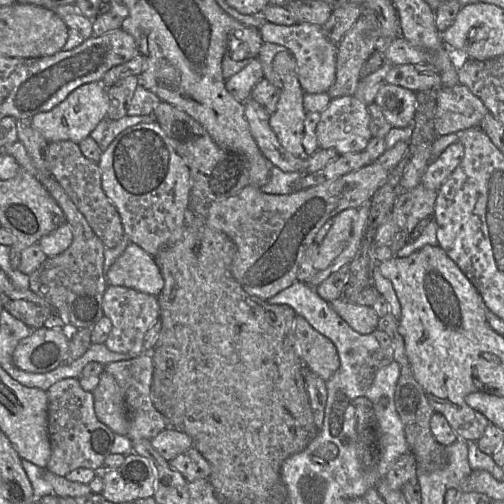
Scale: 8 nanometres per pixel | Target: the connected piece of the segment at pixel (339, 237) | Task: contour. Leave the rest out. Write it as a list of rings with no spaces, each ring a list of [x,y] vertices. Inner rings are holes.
[[[348,208],[333,218],[333,223],[326,236],[319,244],[314,268],[326,269],[345,249],[352,233],[353,222],[357,219],[358,208]]]

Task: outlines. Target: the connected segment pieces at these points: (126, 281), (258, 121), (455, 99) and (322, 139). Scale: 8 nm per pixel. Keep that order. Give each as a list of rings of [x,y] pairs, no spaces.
[[[131,242],[109,267],[105,278],[108,285],[128,287],[156,297],[164,284],[154,257]]]
[[[249,97],[244,102],[244,112],[251,135],[270,165],[276,166],[284,172],[304,173],[306,157],[297,157],[280,145],[276,134],[269,125],[270,114],[265,108]]]
[[[460,83],[450,88],[437,88],[436,99],[434,125],[437,136],[479,128],[482,119],[489,112],[483,102]]]
[[[354,95],[331,99],[328,106],[320,113],[316,126],[319,148],[335,149],[339,155],[363,152],[372,138],[367,106]]]

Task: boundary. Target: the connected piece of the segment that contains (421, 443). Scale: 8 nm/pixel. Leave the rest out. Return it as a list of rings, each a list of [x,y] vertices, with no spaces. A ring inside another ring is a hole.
[[[388,313],[384,317],[379,318],[377,329],[387,333],[390,337],[394,349],[394,361],[400,365],[400,376],[395,388],[394,403],[404,426],[409,452],[415,457],[417,476],[419,476],[430,474],[445,467],[445,446],[439,444],[431,432],[430,420],[435,412],[430,406],[423,388],[414,377],[413,370],[406,355],[403,337],[398,332],[398,325],[399,320]]]

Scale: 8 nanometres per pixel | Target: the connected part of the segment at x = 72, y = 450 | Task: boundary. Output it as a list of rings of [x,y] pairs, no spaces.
[[[64,378],[46,392],[51,456],[45,469],[63,477],[78,468],[102,472],[102,464],[111,454],[115,433],[97,418],[92,392],[83,390],[76,378]]]

